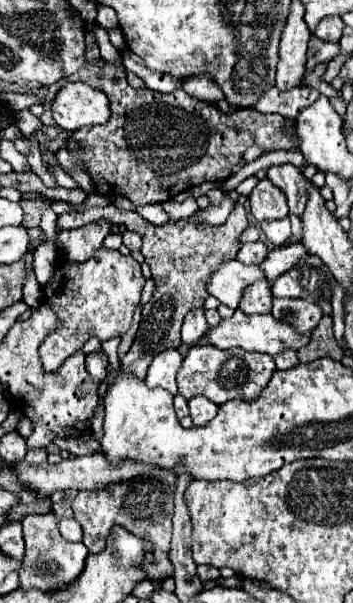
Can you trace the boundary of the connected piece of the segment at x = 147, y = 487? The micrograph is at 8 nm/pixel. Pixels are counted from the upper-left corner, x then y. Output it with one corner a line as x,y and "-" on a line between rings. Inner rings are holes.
152,469
146,475
140,475
132,481
114,483
106,489
98,491
80,491
72,501
74,519
84,529
84,545
90,553
100,553
104,549
104,543
110,535
110,529
114,525
124,527
136,537
144,537
154,543
154,563
146,563
146,571
154,581
162,581
166,577
172,577
174,569
168,559
170,551
170,537
172,537
172,511
174,511
174,491
176,491
176,475
168,469

